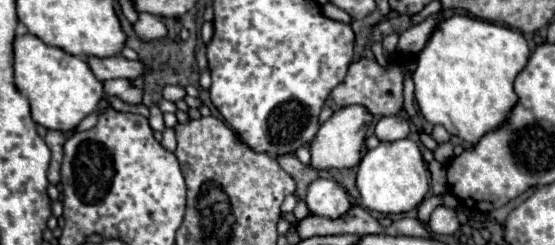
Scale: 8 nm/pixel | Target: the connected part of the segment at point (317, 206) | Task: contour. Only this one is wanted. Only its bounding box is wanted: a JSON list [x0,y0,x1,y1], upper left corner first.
[306,178,352,218]

